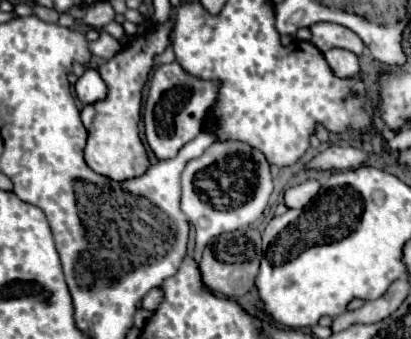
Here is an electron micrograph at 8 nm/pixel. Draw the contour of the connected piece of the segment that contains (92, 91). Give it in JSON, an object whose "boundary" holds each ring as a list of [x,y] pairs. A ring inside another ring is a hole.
{"boundary":[[[85,69],[85,73],[77,79],[75,91],[77,91],[77,99],[83,105],[89,105],[89,103],[105,99],[107,85],[105,85],[105,81],[101,79],[101,75],[95,69]]]}

